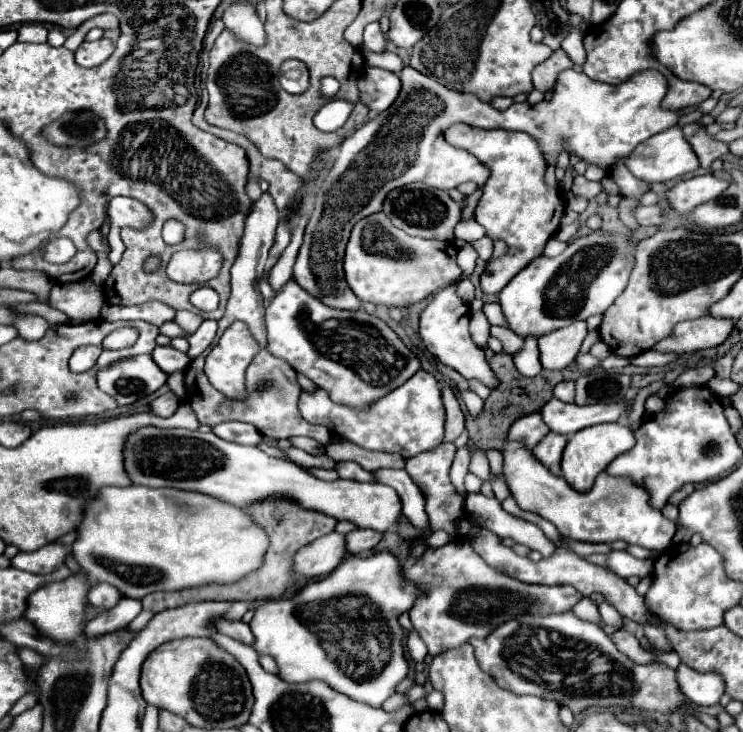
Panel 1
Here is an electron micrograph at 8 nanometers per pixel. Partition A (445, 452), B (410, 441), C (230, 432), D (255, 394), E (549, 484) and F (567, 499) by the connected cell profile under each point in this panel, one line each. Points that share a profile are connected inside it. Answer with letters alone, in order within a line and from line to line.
A
B
C
D
E F

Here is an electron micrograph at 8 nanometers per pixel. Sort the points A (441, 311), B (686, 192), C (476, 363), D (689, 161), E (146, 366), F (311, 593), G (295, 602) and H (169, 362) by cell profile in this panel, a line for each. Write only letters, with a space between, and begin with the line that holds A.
A C
B
D
E
F G
H

